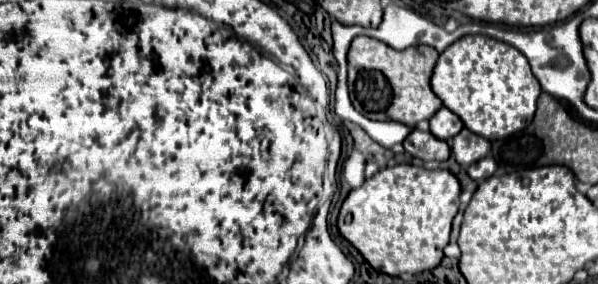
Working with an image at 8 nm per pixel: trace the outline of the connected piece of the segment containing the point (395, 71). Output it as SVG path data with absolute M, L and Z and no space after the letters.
M357 36L349 48L349 94L351 94L353 106L371 120L395 120L395 122L407 124L409 128L415 128L415 124L421 120L429 120L443 106L429 84L437 58L439 58L439 52L431 46L421 44L399 52L375 38Z

